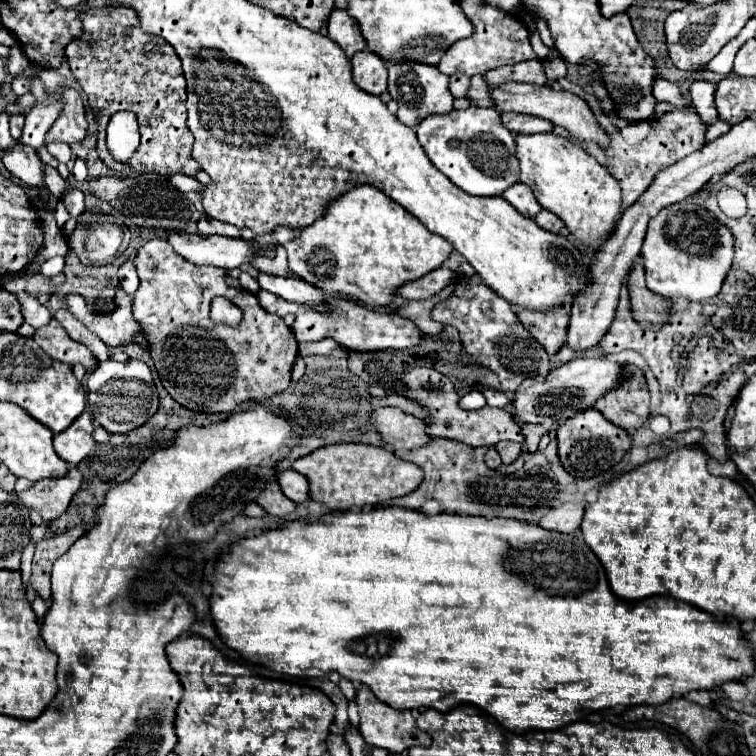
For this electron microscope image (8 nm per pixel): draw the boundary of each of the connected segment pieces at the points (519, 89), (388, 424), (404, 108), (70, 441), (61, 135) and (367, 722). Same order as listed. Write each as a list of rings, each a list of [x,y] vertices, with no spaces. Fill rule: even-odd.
[[[503,84],[497,88],[489,88],[497,108],[501,112],[521,112],[521,114],[533,114],[539,118],[545,118],[553,122],[555,126],[561,126],[569,132],[569,136],[575,142],[595,142],[599,148],[607,148],[611,138],[609,134],[599,126],[593,110],[587,106],[587,100],[571,94],[571,92],[557,92],[549,86],[533,86],[533,84]]]
[[[393,406],[375,408],[371,420],[373,420],[377,432],[383,436],[383,440],[389,442],[397,454],[409,452],[419,446],[427,446],[427,442],[433,440],[427,434],[425,420],[405,414]]]
[[[387,62],[389,70],[389,94],[399,102],[397,118],[405,126],[415,126],[429,114],[445,114],[453,108],[453,96],[449,92],[449,76],[441,74],[437,66],[423,66],[423,62]]]
[[[83,412],[67,430],[53,436],[55,452],[71,466],[77,466],[83,458],[91,454],[91,450],[97,446],[93,438],[93,418],[91,414]]]
[[[67,86],[63,90],[63,114],[55,120],[55,126],[47,132],[45,142],[79,142],[85,138],[87,132],[87,120],[83,110],[81,96]]]
[[[361,684],[357,688],[357,698],[355,700],[359,704],[359,718],[361,718],[359,720],[359,730],[361,730],[367,744],[385,748],[389,752],[403,752],[411,746],[429,746],[431,744],[431,736],[417,728],[411,710],[395,710],[395,708],[387,706],[385,702],[375,698],[375,694],[371,692],[371,688],[367,684]]]

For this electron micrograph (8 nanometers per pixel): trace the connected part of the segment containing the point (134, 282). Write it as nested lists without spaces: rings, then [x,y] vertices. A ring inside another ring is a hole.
[[[127,260],[121,268],[119,268],[119,286],[127,292],[127,294],[135,294],[137,286],[139,286],[139,276],[135,270],[135,264],[131,260]]]

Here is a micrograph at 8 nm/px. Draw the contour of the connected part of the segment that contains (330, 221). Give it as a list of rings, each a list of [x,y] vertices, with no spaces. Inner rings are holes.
[[[353,186],[347,194],[335,198],[335,202],[327,206],[325,214],[319,216],[311,226],[305,226],[303,230],[279,226],[279,230],[273,230],[271,236],[281,246],[285,246],[289,268],[297,276],[321,288],[325,294],[333,296],[337,292],[339,296],[351,296],[353,300],[369,306],[387,306],[393,300],[397,286],[409,280],[417,280],[427,272],[439,268],[453,250],[445,238],[431,234],[411,212],[403,210],[403,206],[397,202],[391,202],[391,198],[381,194],[381,190],[375,186]]]

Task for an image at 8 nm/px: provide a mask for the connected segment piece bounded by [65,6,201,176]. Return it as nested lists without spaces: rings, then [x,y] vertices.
[[[117,6],[117,8],[89,8],[85,12],[79,14],[81,22],[83,22],[83,34],[79,40],[71,42],[65,50],[65,56],[67,56],[67,62],[71,66],[71,72],[75,76],[75,80],[79,82],[79,86],[83,88],[83,92],[87,94],[87,100],[89,100],[89,106],[95,114],[95,120],[97,120],[97,126],[99,126],[99,136],[97,136],[97,152],[99,152],[99,158],[111,168],[115,170],[117,174],[121,174],[121,166],[125,164],[119,164],[113,160],[113,156],[107,152],[105,148],[105,128],[107,128],[107,122],[109,118],[119,112],[119,110],[131,110],[137,120],[139,120],[139,132],[141,132],[141,148],[139,148],[139,164],[127,164],[135,174],[145,174],[145,172],[157,172],[157,174],[165,174],[165,176],[171,176],[171,174],[185,174],[185,176],[195,176],[197,172],[201,172],[201,166],[199,162],[195,162],[195,158],[191,158],[191,146],[193,146],[193,138],[191,138],[191,130],[187,128],[185,120],[187,120],[187,108],[185,108],[185,100],[187,100],[187,90],[185,90],[185,76],[183,76],[183,70],[181,70],[181,62],[179,62],[179,56],[175,54],[175,50],[169,46],[169,42],[163,42],[163,38],[159,36],[153,36],[153,34],[143,34],[139,30],[139,20],[137,20],[137,14],[135,10],[131,10],[129,6]]]

